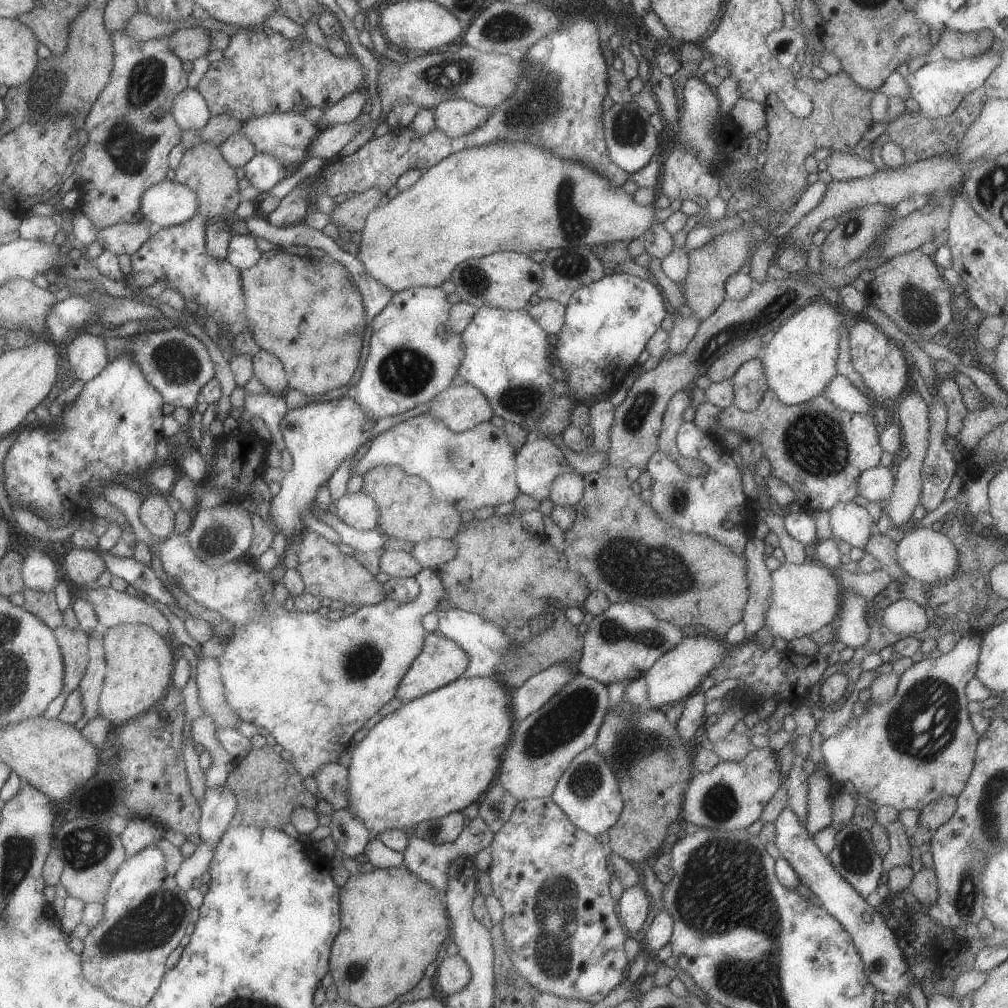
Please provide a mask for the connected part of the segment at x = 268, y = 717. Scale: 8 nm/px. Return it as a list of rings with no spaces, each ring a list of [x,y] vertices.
[[[103,484],[100,498],[125,516],[135,538],[139,542],[145,542],[150,552],[157,554],[167,576],[173,578],[189,598],[203,608],[217,612],[223,620],[231,624],[231,638],[227,639],[224,652],[217,657],[223,698],[241,721],[265,728],[282,750],[291,754],[289,762],[302,779],[313,776],[320,766],[337,763],[339,754],[352,745],[353,734],[395,696],[401,677],[405,676],[407,668],[421,652],[427,633],[421,626],[421,618],[434,610],[435,604],[445,596],[443,584],[435,570],[425,568],[415,574],[419,594],[407,604],[385,599],[373,606],[360,606],[352,614],[335,621],[318,611],[287,612],[273,598],[274,582],[269,578],[269,573],[259,570],[255,560],[227,562],[219,568],[211,568],[193,554],[187,534],[173,532],[171,536],[160,540],[146,530],[140,523],[138,511],[144,499],[142,495],[135,494],[120,484]]]

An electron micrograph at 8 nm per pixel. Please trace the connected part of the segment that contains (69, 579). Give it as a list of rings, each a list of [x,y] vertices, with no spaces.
[[[73,547],[65,554],[60,569],[62,577],[68,584],[90,587],[95,584],[101,572],[105,572],[105,562],[96,548],[79,549]]]

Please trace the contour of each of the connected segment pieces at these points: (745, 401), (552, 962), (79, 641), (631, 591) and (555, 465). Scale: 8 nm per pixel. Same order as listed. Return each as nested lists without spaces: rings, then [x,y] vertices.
[[[753,358],[741,364],[730,380],[733,384],[732,404],[745,412],[755,410],[768,389],[760,358]]]
[[[539,797],[517,801],[511,816],[509,816],[509,820],[492,836],[490,848],[491,864],[489,864],[489,870],[486,871],[490,878],[492,895],[499,900],[503,909],[500,926],[503,938],[505,938],[505,948],[507,948],[509,958],[513,962],[514,971],[521,978],[525,978],[529,982],[529,986],[533,986],[539,993],[553,994],[557,998],[565,998],[565,1000],[587,1000],[591,1005],[601,1002],[619,982],[625,979],[625,972],[628,968],[627,958],[625,958],[623,950],[623,942],[628,933],[620,923],[618,913],[616,912],[616,902],[613,902],[613,898],[609,896],[609,890],[611,890],[609,888],[609,878],[612,871],[605,865],[607,854],[604,852],[602,844],[593,835],[575,828],[571,820],[553,802],[551,797]]]
[[[65,625],[53,630],[57,646],[63,659],[63,684],[61,692],[67,696],[77,689],[88,663],[88,634],[79,628],[67,628]]]
[[[615,467],[603,468],[598,472],[589,472],[582,476],[583,490],[581,498],[574,506],[575,520],[571,524],[571,528],[563,533],[564,536],[564,555],[568,568],[573,572],[579,572],[586,580],[587,588],[590,591],[603,592],[607,596],[610,604],[613,603],[631,603],[645,607],[649,612],[653,613],[659,620],[670,622],[677,628],[683,626],[703,626],[708,633],[715,636],[723,637],[724,634],[735,623],[742,620],[745,603],[748,602],[748,584],[745,576],[745,558],[743,552],[741,554],[733,554],[731,548],[723,544],[719,544],[717,540],[701,533],[679,532],[679,530],[671,530],[665,522],[661,522],[661,518],[657,518],[657,514],[653,512],[649,503],[643,502],[637,494],[631,490],[631,481],[625,476],[625,471]]]
[[[532,437],[516,450],[515,476],[519,494],[541,501],[549,496],[557,476],[575,469],[565,460],[561,450],[549,439]]]

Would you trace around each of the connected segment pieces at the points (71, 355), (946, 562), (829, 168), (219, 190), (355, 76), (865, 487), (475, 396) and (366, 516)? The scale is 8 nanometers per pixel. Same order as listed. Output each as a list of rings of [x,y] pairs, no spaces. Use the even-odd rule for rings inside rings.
[[[78,334],[68,342],[65,350],[71,374],[85,383],[97,376],[108,363],[103,338],[97,335]]]
[[[921,527],[905,534],[896,542],[895,548],[897,548],[897,564],[907,574],[907,578],[913,580],[914,583],[930,585],[943,583],[944,580],[955,579],[960,570],[956,546],[947,536],[931,527]]]
[[[833,149],[826,159],[826,171],[832,180],[855,180],[873,176],[877,169],[871,161],[858,157],[855,153],[841,153]]]
[[[199,143],[183,151],[181,160],[174,168],[174,181],[185,185],[197,196],[197,214],[204,219],[220,216],[228,220],[239,206],[239,190],[234,168],[223,160],[218,147]]]
[[[263,26],[256,29],[237,28],[231,35],[229,46],[222,50],[222,56],[212,61],[205,76],[199,80],[199,91],[208,111],[213,115],[227,115],[243,123],[253,116],[269,112],[302,112],[306,108],[329,108],[343,96],[351,94],[355,88],[364,86],[365,70],[355,54],[345,58],[334,56],[329,49],[320,48],[309,42],[293,42],[281,33],[267,30]]]
[[[880,464],[857,476],[857,492],[868,502],[885,502],[893,492],[895,476],[893,469]]]
[[[469,383],[453,388],[448,386],[443,392],[439,392],[435,398],[432,398],[427,403],[426,414],[437,418],[437,420],[441,420],[441,424],[445,424],[451,432],[469,430],[475,424],[491,420],[491,417],[494,415],[491,405],[487,402],[485,396],[481,394],[478,388]]]
[[[345,491],[337,501],[332,504],[332,511],[347,526],[355,530],[371,530],[378,527],[378,510],[371,496],[363,492],[349,494]]]

